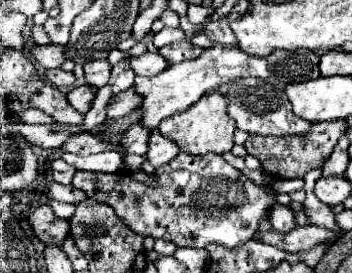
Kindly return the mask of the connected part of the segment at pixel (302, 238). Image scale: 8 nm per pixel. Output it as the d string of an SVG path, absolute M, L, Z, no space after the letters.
M305 225L305 227L295 227L289 233L279 233L279 231L273 231L273 229L265 231L265 233L257 231L253 235L253 239L259 239L261 243L273 245L273 247L289 251L289 253L299 253L299 251L307 251L307 249L319 245L319 243L335 239L335 233L327 231L325 227Z

